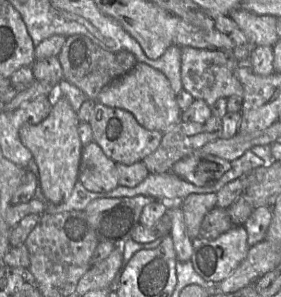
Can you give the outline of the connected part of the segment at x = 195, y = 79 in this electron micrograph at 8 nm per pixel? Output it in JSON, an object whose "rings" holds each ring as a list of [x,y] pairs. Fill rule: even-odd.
{"rings":[[[190,46],[181,48],[181,80],[183,88],[194,99],[204,100],[212,107],[219,98],[236,96],[243,98],[243,86],[237,78],[241,65],[230,53],[223,50],[201,49]]]}

